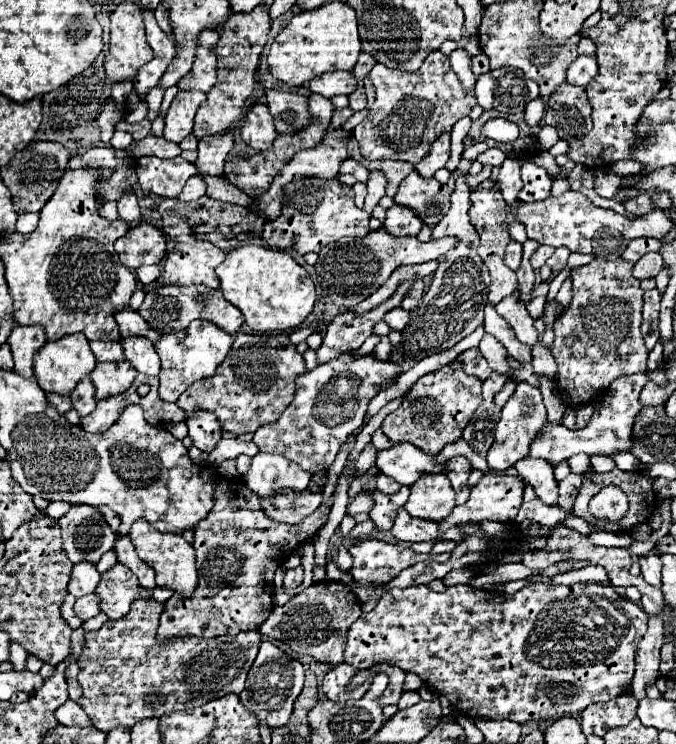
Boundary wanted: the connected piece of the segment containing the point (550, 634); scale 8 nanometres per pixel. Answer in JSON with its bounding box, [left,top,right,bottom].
[345,583,649,725]

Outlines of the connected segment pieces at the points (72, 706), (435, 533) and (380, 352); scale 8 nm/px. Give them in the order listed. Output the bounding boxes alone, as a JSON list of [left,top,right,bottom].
[[55,701,93,727],[391,509,439,543],[375,337,391,361]]

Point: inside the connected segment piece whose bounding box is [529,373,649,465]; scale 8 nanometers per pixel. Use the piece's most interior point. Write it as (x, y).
(610, 429)

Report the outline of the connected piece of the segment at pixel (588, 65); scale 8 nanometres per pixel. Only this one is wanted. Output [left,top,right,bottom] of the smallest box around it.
[567,55,599,87]

